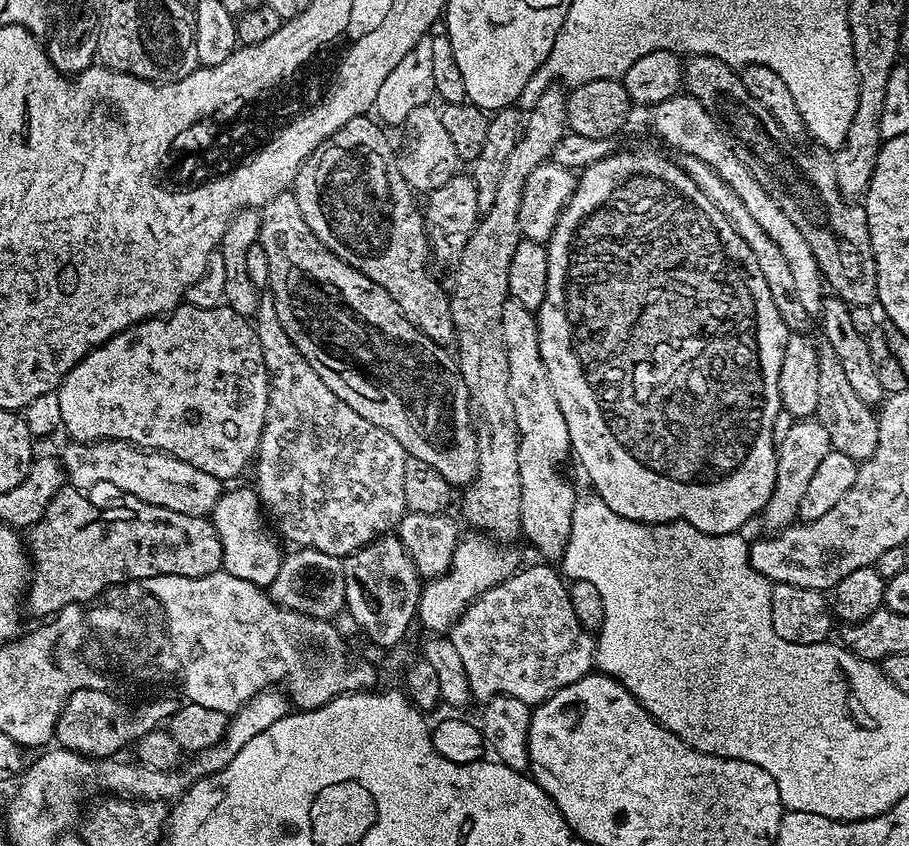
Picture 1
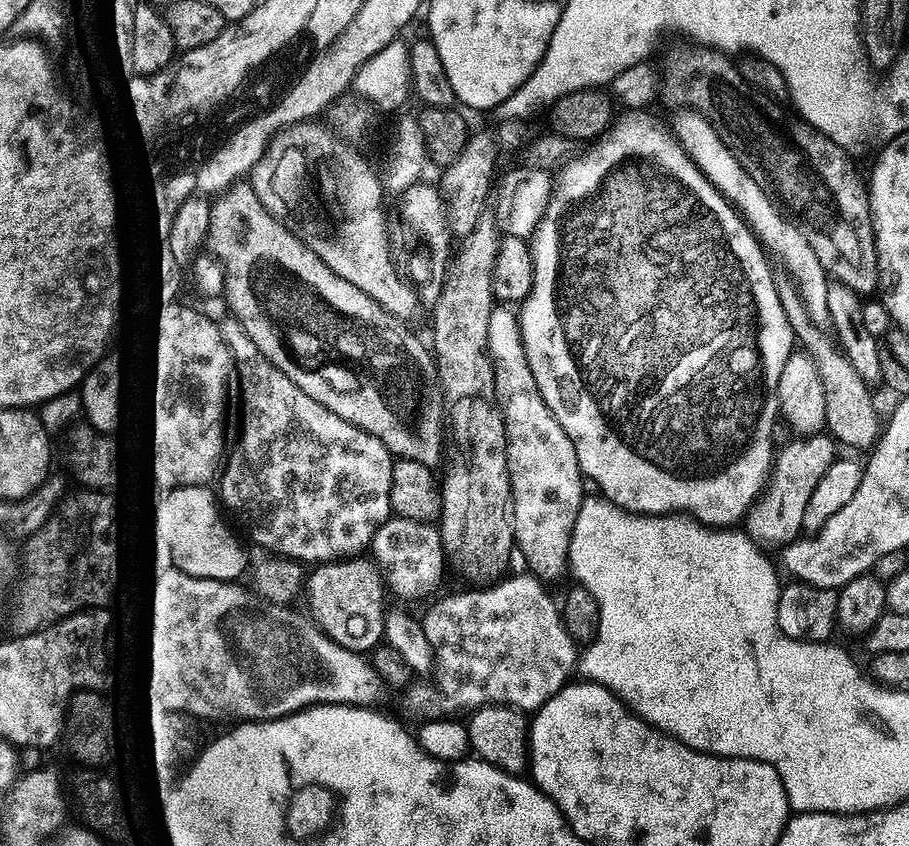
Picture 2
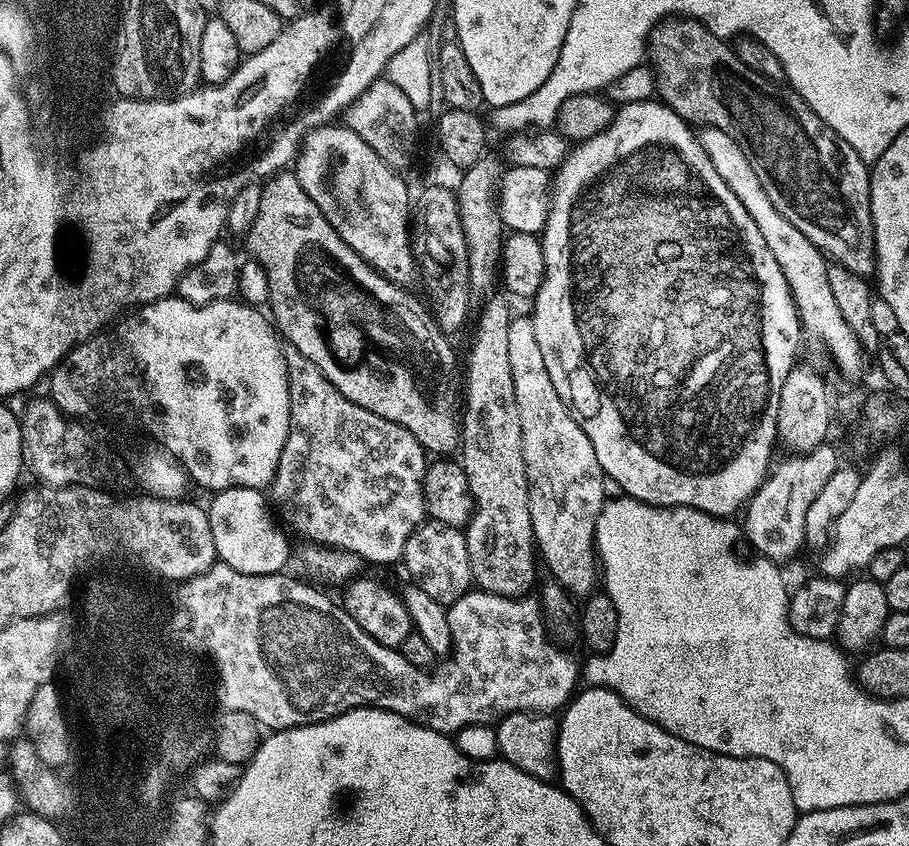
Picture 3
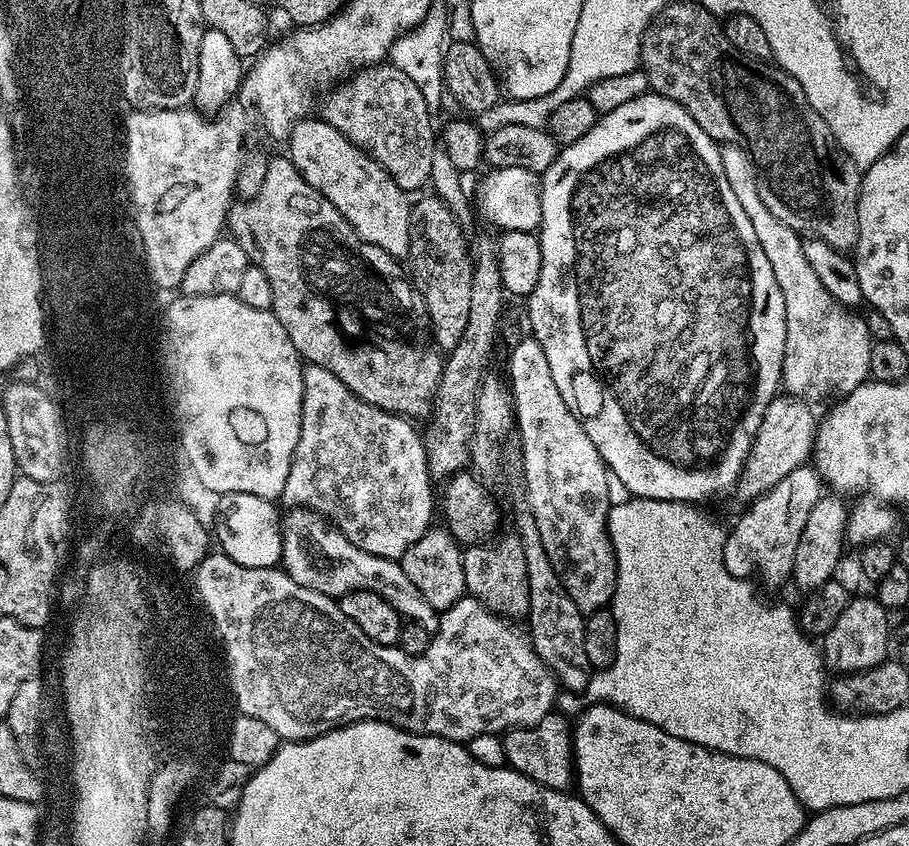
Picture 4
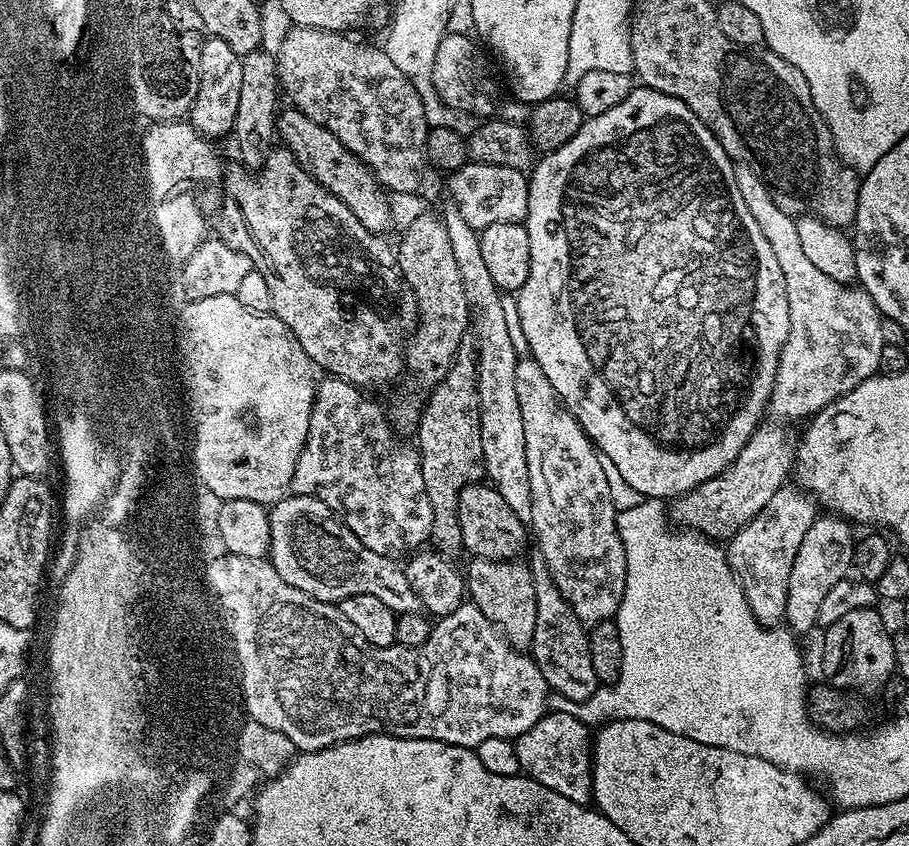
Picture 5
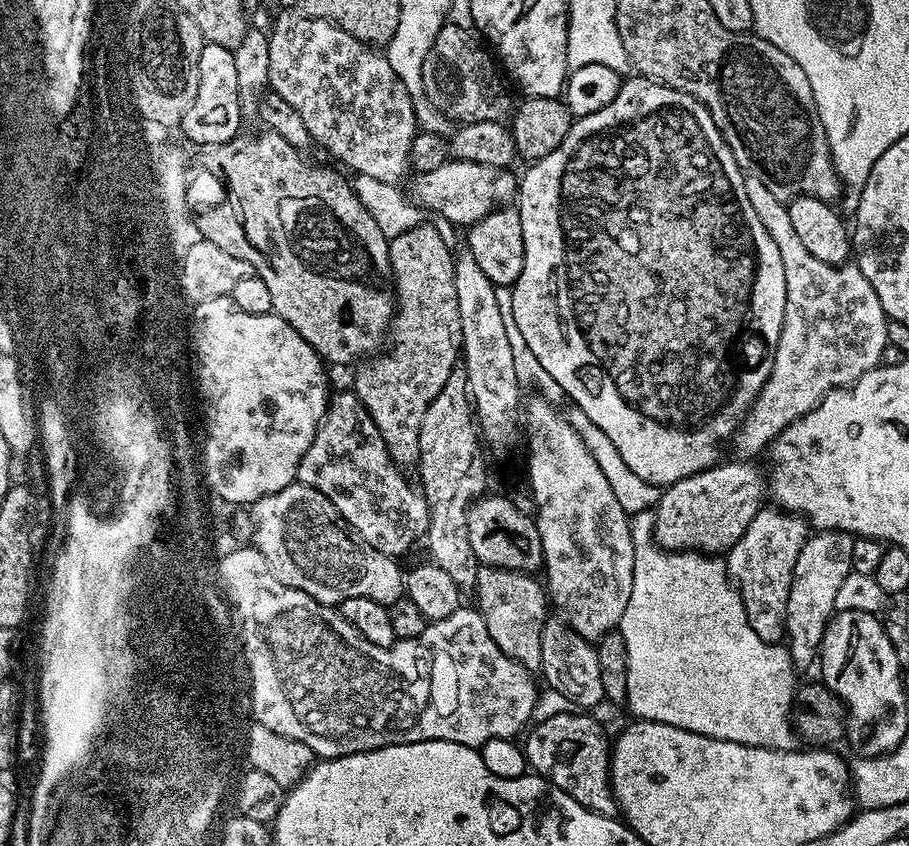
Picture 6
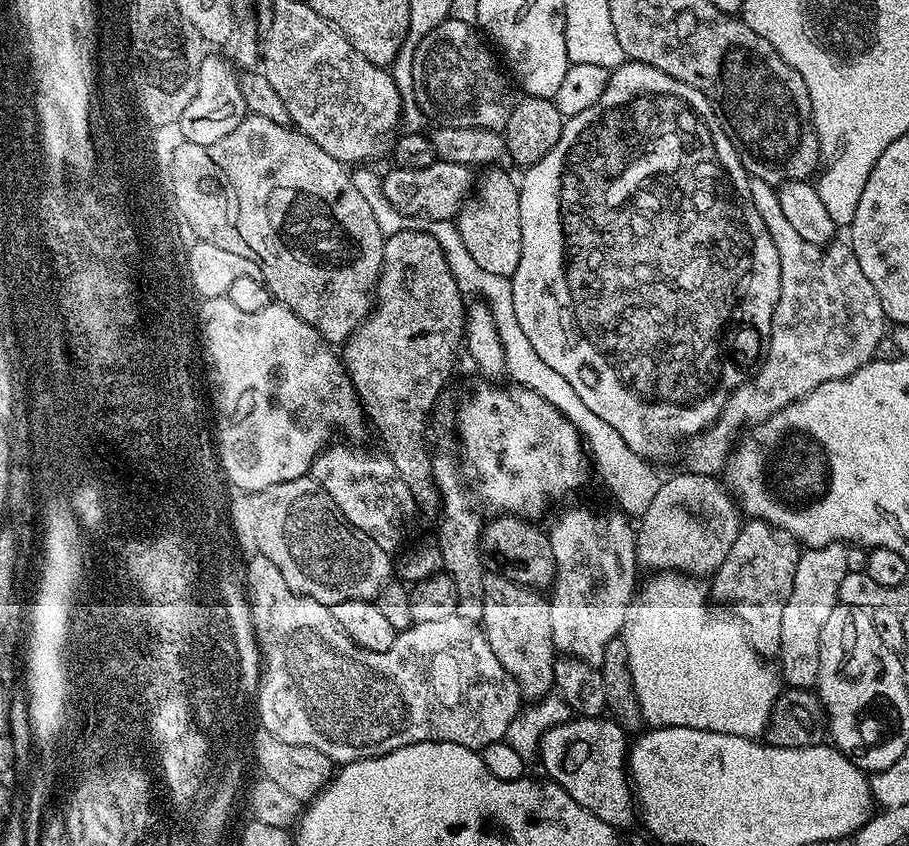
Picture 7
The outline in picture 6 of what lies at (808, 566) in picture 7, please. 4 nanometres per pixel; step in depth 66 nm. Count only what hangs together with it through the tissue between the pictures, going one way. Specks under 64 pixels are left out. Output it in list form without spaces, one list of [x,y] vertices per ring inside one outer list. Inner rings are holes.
[[[816,530],[809,535],[808,541],[804,543],[798,554],[784,619],[786,647],[797,669],[804,670],[811,664],[813,667],[817,663],[824,632],[834,615],[834,594],[838,594],[838,586],[842,586],[850,570],[850,550],[853,539],[848,532]]]

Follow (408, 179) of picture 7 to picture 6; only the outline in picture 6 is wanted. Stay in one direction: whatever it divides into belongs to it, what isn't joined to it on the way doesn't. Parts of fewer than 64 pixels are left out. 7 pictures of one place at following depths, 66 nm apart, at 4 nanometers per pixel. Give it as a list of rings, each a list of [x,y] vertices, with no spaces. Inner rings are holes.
[[[449,159],[437,169],[413,178],[411,195],[422,208],[448,220],[457,227],[465,227],[483,220],[492,211],[509,205],[519,191],[519,181],[513,171],[474,162]]]

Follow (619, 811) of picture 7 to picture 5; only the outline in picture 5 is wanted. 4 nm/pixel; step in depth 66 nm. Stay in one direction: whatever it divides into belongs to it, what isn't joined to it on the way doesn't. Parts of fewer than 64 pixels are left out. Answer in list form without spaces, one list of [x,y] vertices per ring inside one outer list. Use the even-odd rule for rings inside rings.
[[[545,711],[542,719],[530,730],[515,737],[520,772],[542,786],[570,798],[570,802],[587,805],[592,800],[592,741],[589,725],[573,713]]]

